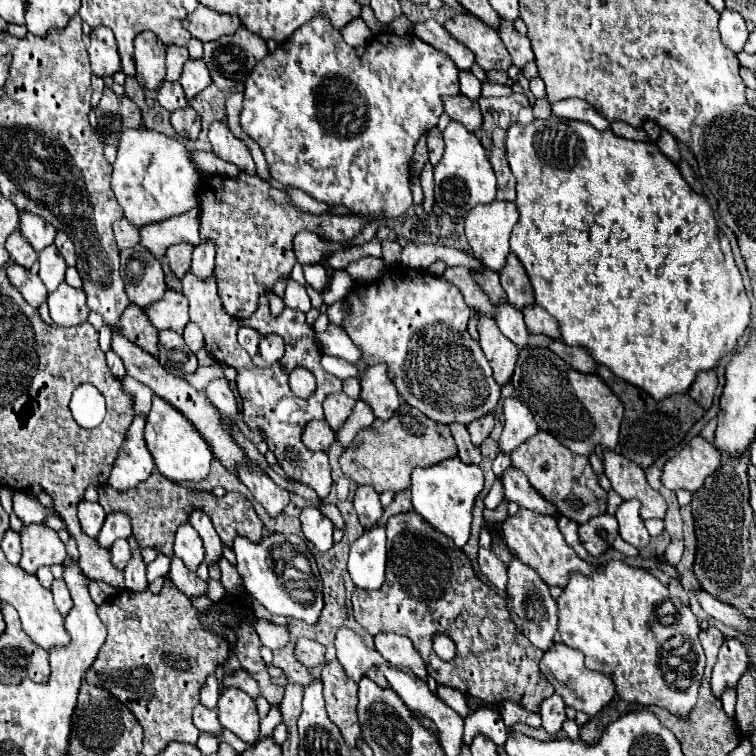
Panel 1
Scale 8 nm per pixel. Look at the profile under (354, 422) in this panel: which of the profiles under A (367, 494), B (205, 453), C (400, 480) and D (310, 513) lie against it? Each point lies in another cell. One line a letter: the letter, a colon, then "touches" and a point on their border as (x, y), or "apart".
A: apart
B: apart
C: touches (357, 433)
D: apart

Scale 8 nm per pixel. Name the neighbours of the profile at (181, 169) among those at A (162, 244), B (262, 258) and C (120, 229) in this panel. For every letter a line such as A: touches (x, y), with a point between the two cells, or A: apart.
A: touches (168, 218)
B: touches (198, 191)
C: touches (130, 222)

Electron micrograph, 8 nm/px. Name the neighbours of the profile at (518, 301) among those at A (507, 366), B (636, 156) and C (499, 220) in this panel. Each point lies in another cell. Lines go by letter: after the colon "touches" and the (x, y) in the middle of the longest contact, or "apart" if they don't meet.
A: apart
B: touches (526, 273)
C: touches (505, 261)

